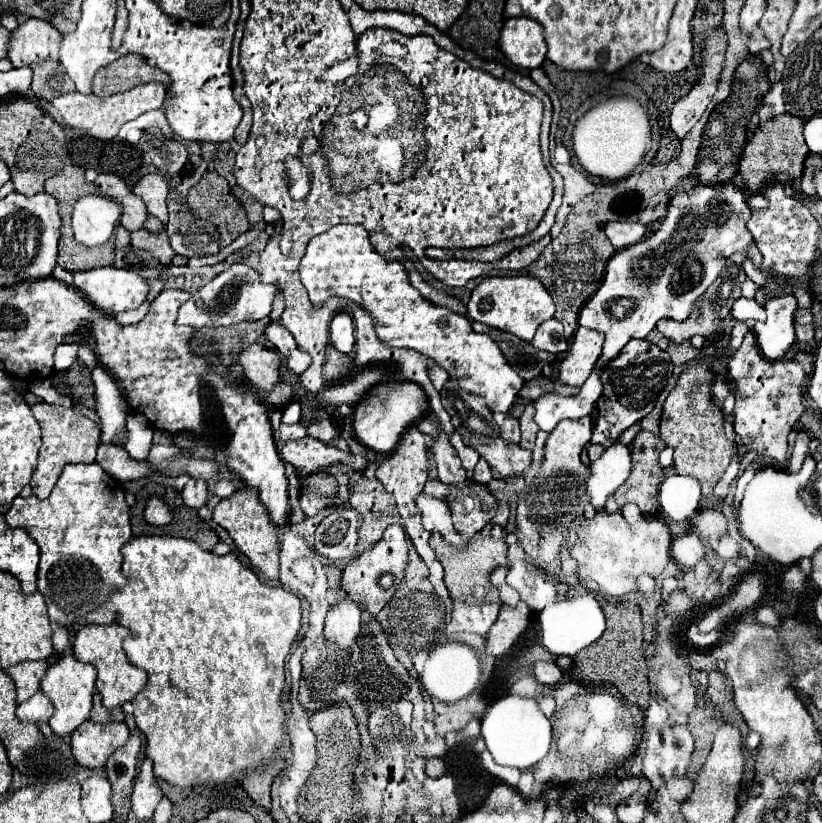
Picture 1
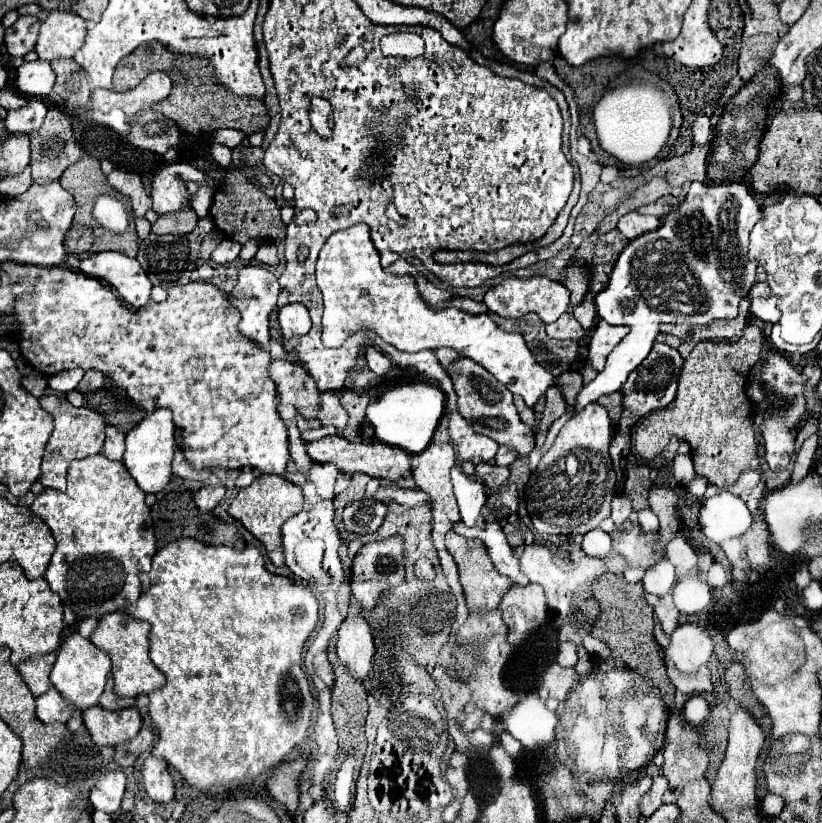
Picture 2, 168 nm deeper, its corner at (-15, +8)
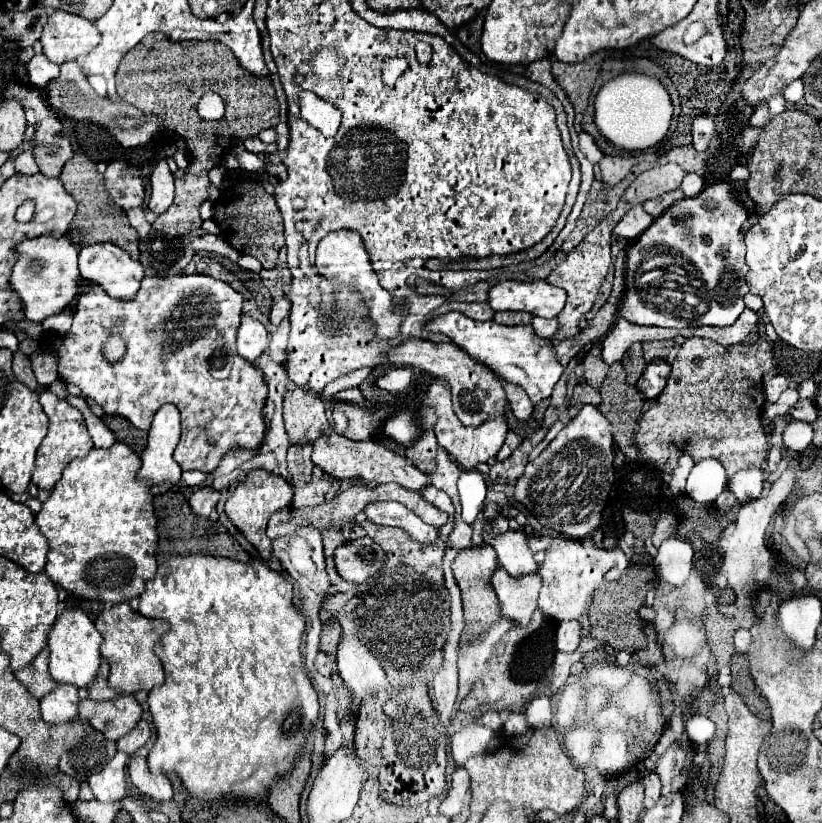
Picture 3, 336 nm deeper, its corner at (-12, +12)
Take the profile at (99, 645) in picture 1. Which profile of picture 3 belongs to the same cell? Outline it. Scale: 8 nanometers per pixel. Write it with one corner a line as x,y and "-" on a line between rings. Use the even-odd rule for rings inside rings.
123,602
123,604
115,604
109,610
103,610
97,616
95,626
103,636
101,654
111,666
111,674
109,674
111,688
117,688
121,694
135,694
139,690
149,692
151,688
163,684
163,666
155,656
153,646
155,640
169,628
169,624
165,624
163,620
147,618
131,610
131,606

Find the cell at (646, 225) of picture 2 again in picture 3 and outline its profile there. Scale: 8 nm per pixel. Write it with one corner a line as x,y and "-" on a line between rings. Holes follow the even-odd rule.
635,206
621,218
621,222
615,226
613,232
627,238
627,240
635,240
637,236
641,236
651,226
653,220
655,218
651,214
647,214
641,206

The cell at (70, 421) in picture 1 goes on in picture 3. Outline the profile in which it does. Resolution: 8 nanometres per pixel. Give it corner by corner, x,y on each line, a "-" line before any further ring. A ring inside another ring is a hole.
41,392
39,402
41,402
45,414
49,416
49,432
43,438
39,452
37,452
37,466
33,470
33,484
41,490
51,490
55,486
55,482
61,478
63,468
73,458
81,458
81,456
89,454
89,450
93,448
93,440
89,438
83,414
77,408
69,406
65,400
57,398
53,392

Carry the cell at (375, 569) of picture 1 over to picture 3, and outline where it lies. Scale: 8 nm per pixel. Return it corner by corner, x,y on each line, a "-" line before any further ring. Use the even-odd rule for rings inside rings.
369,536
345,542
335,550
337,572
353,584
363,584
381,572
385,564
385,552

